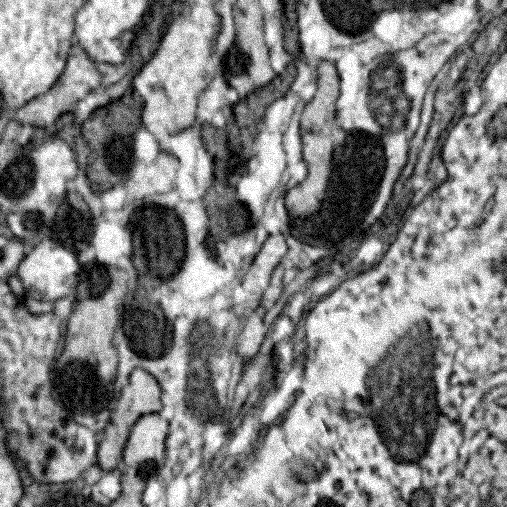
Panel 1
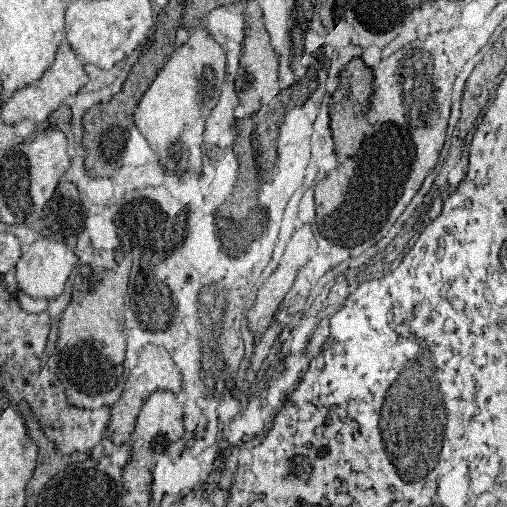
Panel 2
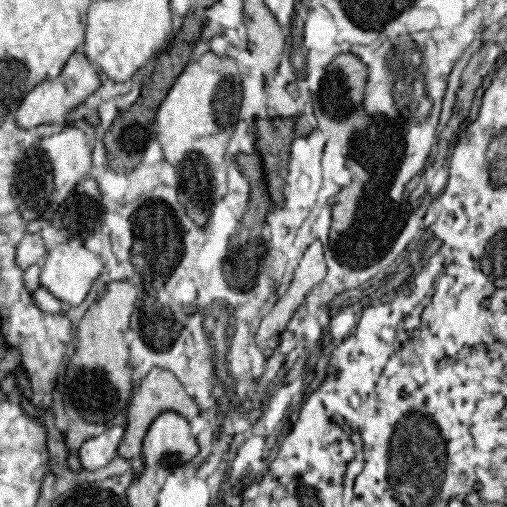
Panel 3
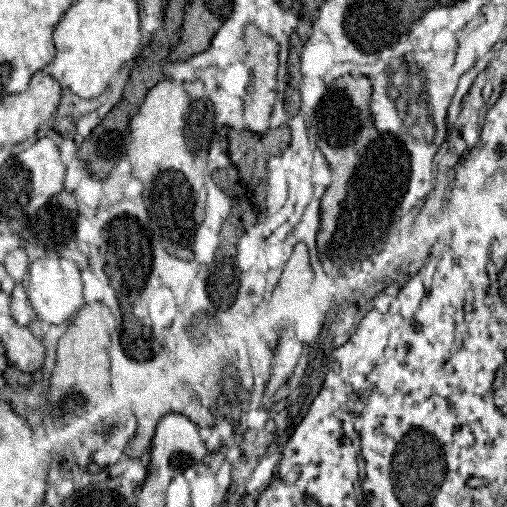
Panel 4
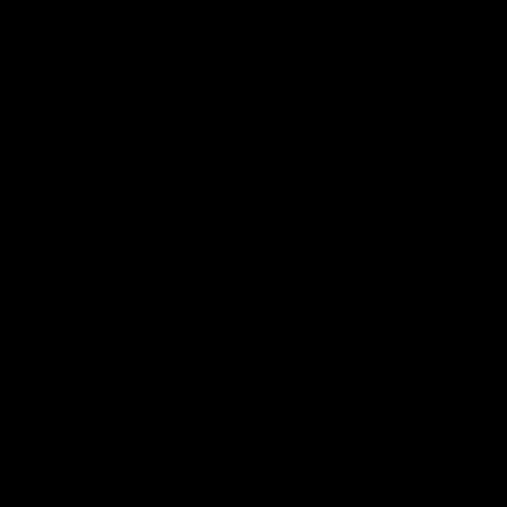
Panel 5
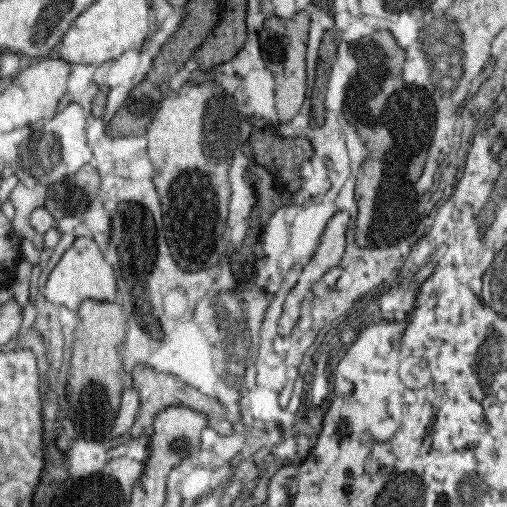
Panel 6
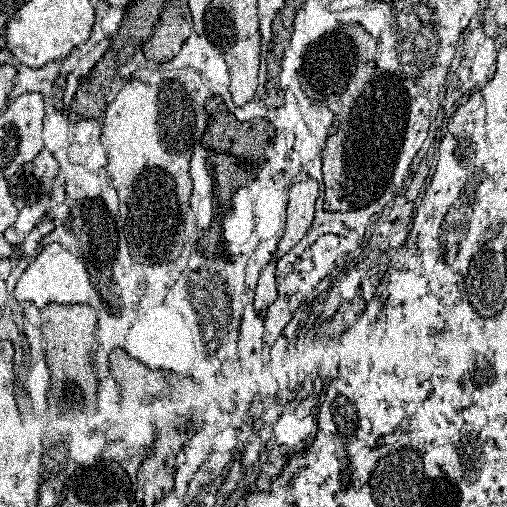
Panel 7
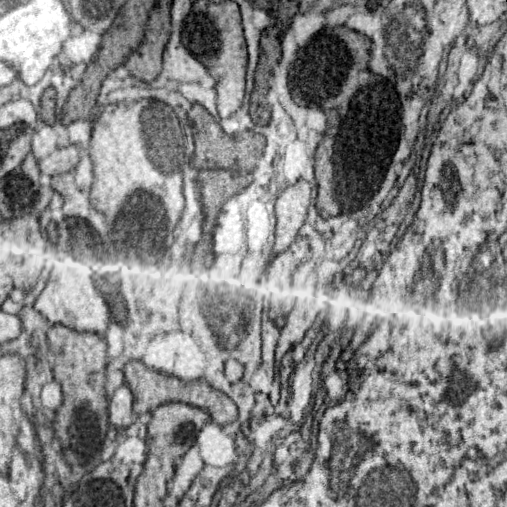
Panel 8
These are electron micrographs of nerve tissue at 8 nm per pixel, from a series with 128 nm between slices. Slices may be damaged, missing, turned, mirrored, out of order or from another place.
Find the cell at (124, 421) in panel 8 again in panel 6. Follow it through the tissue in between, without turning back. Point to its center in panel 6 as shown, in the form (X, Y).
(128, 413)

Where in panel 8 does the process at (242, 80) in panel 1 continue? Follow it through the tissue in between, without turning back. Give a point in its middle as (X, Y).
(213, 32)

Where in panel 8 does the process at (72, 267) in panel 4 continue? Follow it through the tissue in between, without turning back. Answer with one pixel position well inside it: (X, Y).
(70, 298)

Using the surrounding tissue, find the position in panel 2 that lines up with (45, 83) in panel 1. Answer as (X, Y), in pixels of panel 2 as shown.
(36, 77)

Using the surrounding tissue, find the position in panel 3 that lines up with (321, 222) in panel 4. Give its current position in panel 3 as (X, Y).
(346, 217)

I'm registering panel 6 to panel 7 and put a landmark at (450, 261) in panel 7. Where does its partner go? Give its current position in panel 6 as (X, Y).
(471, 273)

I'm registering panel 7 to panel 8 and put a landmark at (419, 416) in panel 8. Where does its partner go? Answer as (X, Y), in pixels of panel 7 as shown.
(430, 406)

